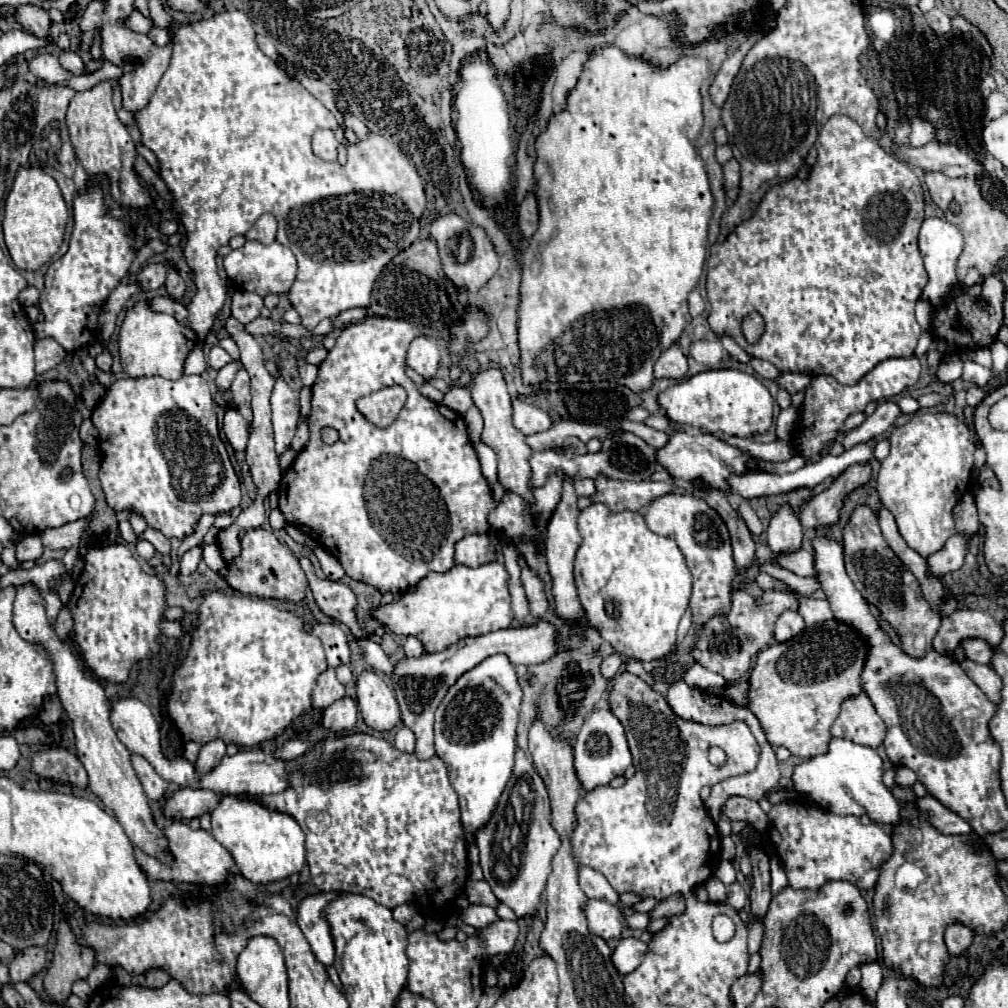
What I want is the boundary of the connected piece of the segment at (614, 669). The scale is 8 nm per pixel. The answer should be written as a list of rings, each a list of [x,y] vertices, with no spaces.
[[[614,654],[614,656],[604,658],[604,662],[602,662],[602,666],[600,666],[600,674],[602,674],[606,680],[612,680],[612,678],[618,674],[618,668],[620,668],[620,658],[618,658],[618,654]]]

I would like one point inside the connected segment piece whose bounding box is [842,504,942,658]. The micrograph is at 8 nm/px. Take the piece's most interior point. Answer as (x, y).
(876, 571)

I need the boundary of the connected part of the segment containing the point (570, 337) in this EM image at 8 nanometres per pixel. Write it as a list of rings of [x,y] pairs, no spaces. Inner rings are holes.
[[[604,46],[600,54],[590,54],[584,62],[584,70],[578,84],[566,98],[566,108],[552,114],[544,132],[536,138],[536,164],[534,180],[538,184],[538,230],[530,240],[530,248],[522,256],[522,282],[520,282],[520,306],[518,306],[518,346],[520,346],[520,372],[524,384],[542,382],[616,382],[628,386],[632,392],[642,392],[652,386],[654,362],[658,356],[674,344],[684,326],[690,322],[688,294],[696,288],[704,262],[708,242],[708,222],[712,218],[714,198],[710,192],[706,164],[698,153],[696,144],[703,127],[702,96],[700,86],[710,76],[710,60],[700,56],[678,58],[668,66],[652,64],[644,58],[628,56],[616,46]]]

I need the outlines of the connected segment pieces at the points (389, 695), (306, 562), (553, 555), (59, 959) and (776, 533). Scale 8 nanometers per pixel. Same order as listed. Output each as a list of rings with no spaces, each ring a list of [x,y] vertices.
[[[364,670],[358,676],[356,700],[362,718],[370,728],[386,732],[400,722],[400,710],[394,692],[374,670]]]
[[[307,557],[300,558],[299,562],[308,578],[309,587],[314,592],[314,600],[316,600],[318,608],[326,616],[346,624],[358,640],[364,640],[366,636],[362,634],[362,628],[360,628],[358,618],[356,618],[356,602],[358,600],[356,600],[356,594],[352,592],[352,588],[342,584],[342,582],[318,580],[313,571],[312,563]]]
[[[570,480],[564,482],[562,486],[562,498],[554,510],[554,514],[550,516],[550,520],[546,522],[546,540],[544,540],[544,546],[546,546],[546,556],[548,556],[548,568],[550,568],[550,574],[552,574],[552,592],[554,592],[554,598],[556,598],[556,614],[566,618],[566,620],[572,620],[572,622],[580,622],[584,620],[584,610],[578,602],[578,594],[576,594],[576,586],[574,586],[574,574],[572,574],[572,568],[574,568],[574,554],[582,542],[582,536],[576,528],[576,518],[578,518],[578,506],[576,506],[576,492],[574,492],[574,486]]]
[[[66,920],[60,922],[56,932],[56,948],[48,972],[44,974],[44,994],[50,1002],[66,1004],[72,994],[72,984],[86,980],[94,968],[94,950],[80,946]]]
[[[780,504],[768,526],[768,546],[774,554],[798,550],[802,544],[802,526],[790,504]]]

